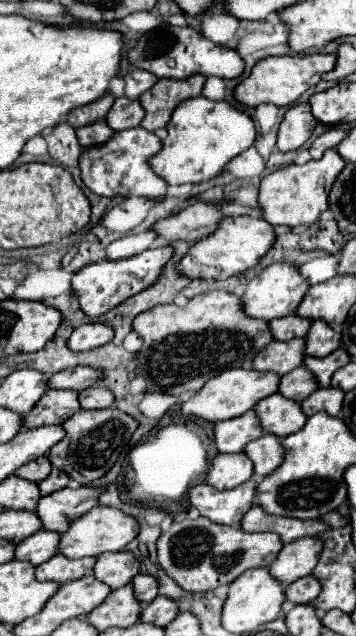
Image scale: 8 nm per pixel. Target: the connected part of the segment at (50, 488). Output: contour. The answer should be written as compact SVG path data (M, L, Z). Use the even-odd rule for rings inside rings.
M53 468L51 474L49 474L45 480L41 480L37 486L39 486L41 496L47 496L47 494L51 494L51 492L57 492L57 490L65 488L67 482L69 482L69 476L67 476L63 470Z

